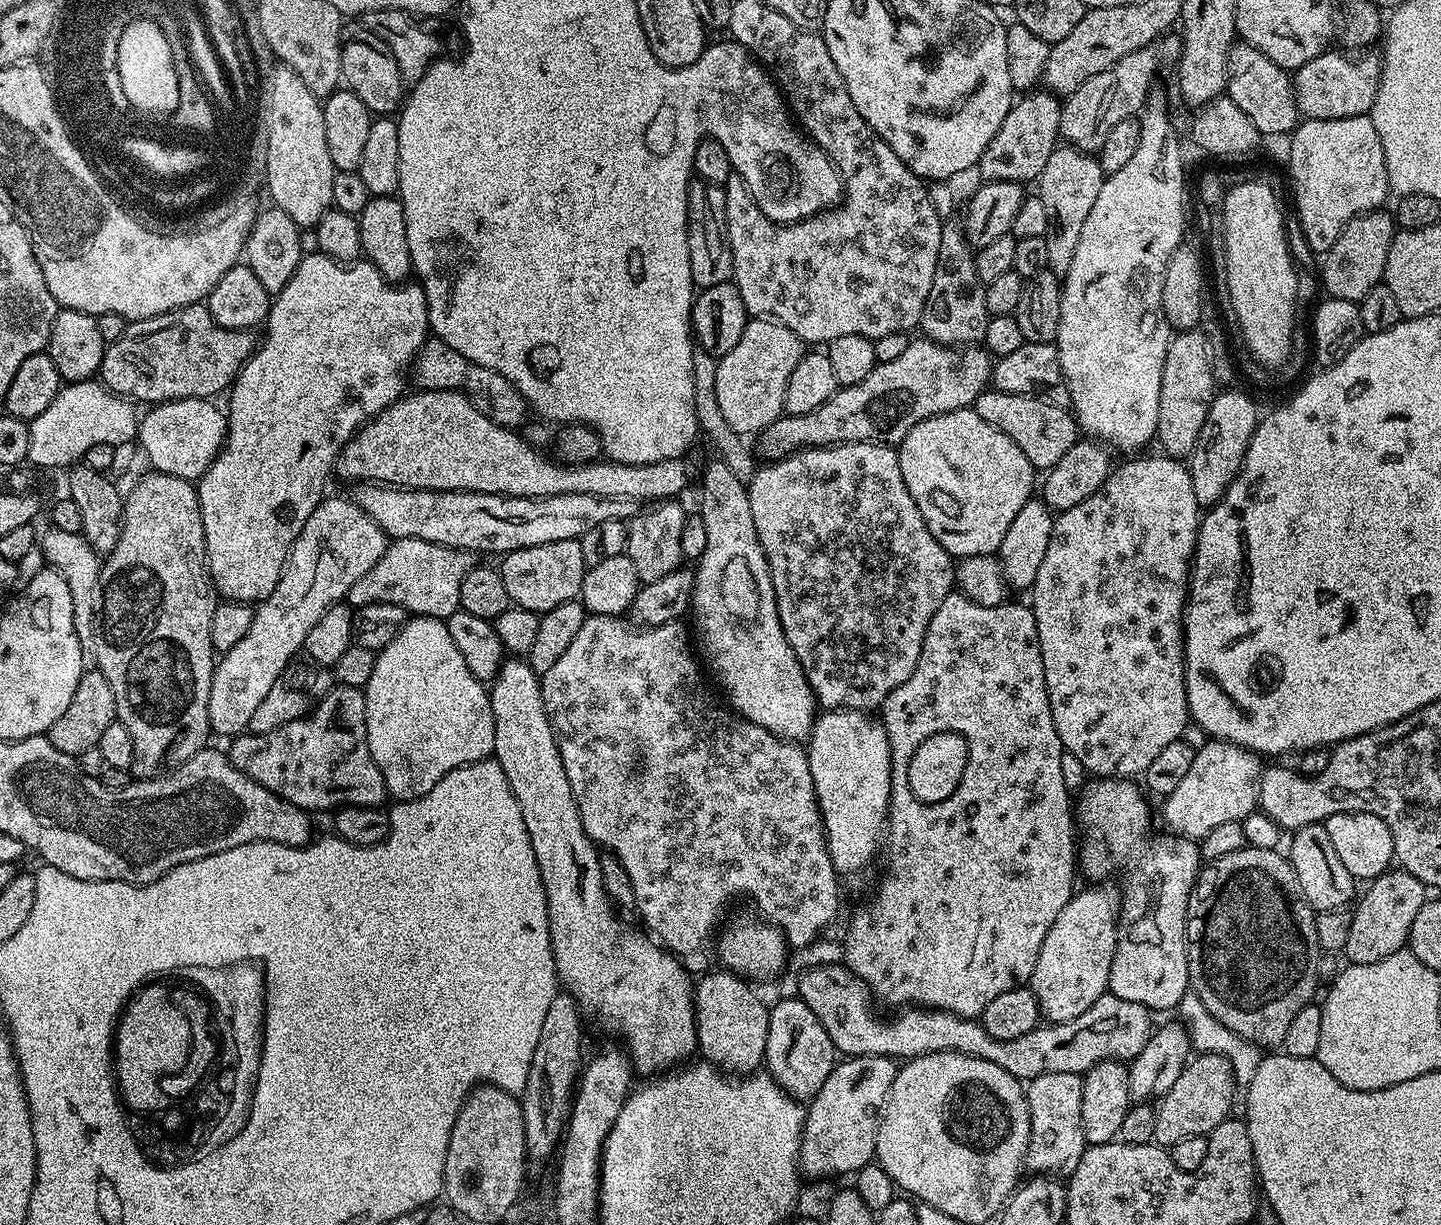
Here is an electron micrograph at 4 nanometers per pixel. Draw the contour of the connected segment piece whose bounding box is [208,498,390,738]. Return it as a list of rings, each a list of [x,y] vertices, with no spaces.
[[[325,498],[320,501],[314,514],[310,514],[306,526],[302,526],[300,536],[292,543],[278,586],[274,586],[263,602],[255,605],[249,632],[238,641],[238,646],[223,653],[215,661],[208,703],[208,722],[215,735],[217,732],[220,736],[235,738],[247,729],[250,717],[254,715],[254,710],[258,710],[258,706],[262,706],[262,698],[270,694],[270,686],[274,686],[278,674],[282,674],[284,667],[297,659],[306,642],[306,634],[314,630],[318,618],[322,618],[330,606],[341,603],[347,597],[350,586],[354,586],[354,582],[358,582],[358,578],[362,578],[362,574],[366,574],[366,570],[370,570],[370,566],[382,558],[389,543],[389,537],[384,535],[384,531],[351,499]]]

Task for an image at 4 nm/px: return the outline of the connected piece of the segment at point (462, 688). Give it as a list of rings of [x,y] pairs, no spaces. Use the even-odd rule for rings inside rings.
[[[432,616],[409,618],[399,634],[376,653],[374,674],[370,674],[370,682],[364,684],[362,691],[366,702],[368,749],[393,801],[418,798],[434,790],[450,770],[487,760],[495,753],[494,714],[489,689],[485,681],[470,674],[443,620]]]

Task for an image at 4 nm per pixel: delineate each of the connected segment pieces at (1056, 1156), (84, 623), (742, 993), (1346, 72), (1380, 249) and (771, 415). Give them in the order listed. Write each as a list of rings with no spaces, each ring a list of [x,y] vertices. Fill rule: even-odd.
[[[1047,1072],[1027,1081],[1026,1095],[1030,1110],[1030,1142],[1024,1153],[1024,1168],[1032,1174],[1052,1174],[1063,1164],[1071,1165],[1084,1153],[1086,1141],[1082,1126],[1082,1086],[1084,1078],[1078,1072]]]
[[[49,527],[47,531],[39,541],[38,547],[44,552],[45,561],[51,567],[57,568],[66,578],[66,586],[70,586],[70,598],[74,602],[74,630],[78,634],[78,646],[82,646],[82,666],[86,670],[95,669],[98,654],[94,650],[94,638],[100,615],[101,557],[80,534],[70,534],[54,527]]]
[[[728,970],[721,971],[709,971],[704,974],[709,976],[701,975],[701,980],[694,984],[698,1052],[725,1074],[752,1074],[764,1064],[769,1005],[752,993],[752,984],[747,979]]]
[[[1329,50],[1306,62],[1306,66],[1295,69],[1292,88],[1296,108],[1304,120],[1337,120],[1371,113],[1380,85],[1381,57],[1377,53],[1375,56],[1372,50],[1359,54],[1340,52]]]
[[[1377,210],[1364,212],[1353,220],[1338,234],[1338,242],[1323,253],[1324,265],[1320,276],[1324,279],[1324,288],[1333,300],[1354,300],[1359,302],[1374,286],[1382,283],[1386,270],[1386,254],[1390,254],[1390,242],[1398,228],[1391,211]]]
[[[771,318],[749,319],[738,346],[719,357],[717,366],[718,407],[736,433],[759,434],[784,415],[786,382],[805,351],[805,345],[786,325]]]

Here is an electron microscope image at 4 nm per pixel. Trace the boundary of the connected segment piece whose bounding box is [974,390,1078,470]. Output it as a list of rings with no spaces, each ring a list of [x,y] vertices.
[[[985,390],[978,394],[974,410],[978,418],[990,422],[990,426],[1009,436],[1018,450],[1022,450],[1022,454],[1030,458],[1032,467],[1036,470],[1053,468],[1058,458],[1062,458],[1062,454],[1066,454],[1066,450],[1070,450],[1070,446],[1074,446],[1078,439],[1075,415],[1068,408],[1060,408],[1038,396]]]

